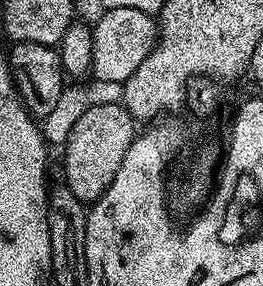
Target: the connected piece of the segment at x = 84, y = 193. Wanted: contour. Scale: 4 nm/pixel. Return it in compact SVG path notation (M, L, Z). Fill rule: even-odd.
M123 102L110 105L94 105L78 117L68 142L63 144L64 179L63 182L85 205L95 203L102 193L114 181L118 169L122 169L122 157L126 157L126 149L135 141L138 134L137 120L124 108Z

